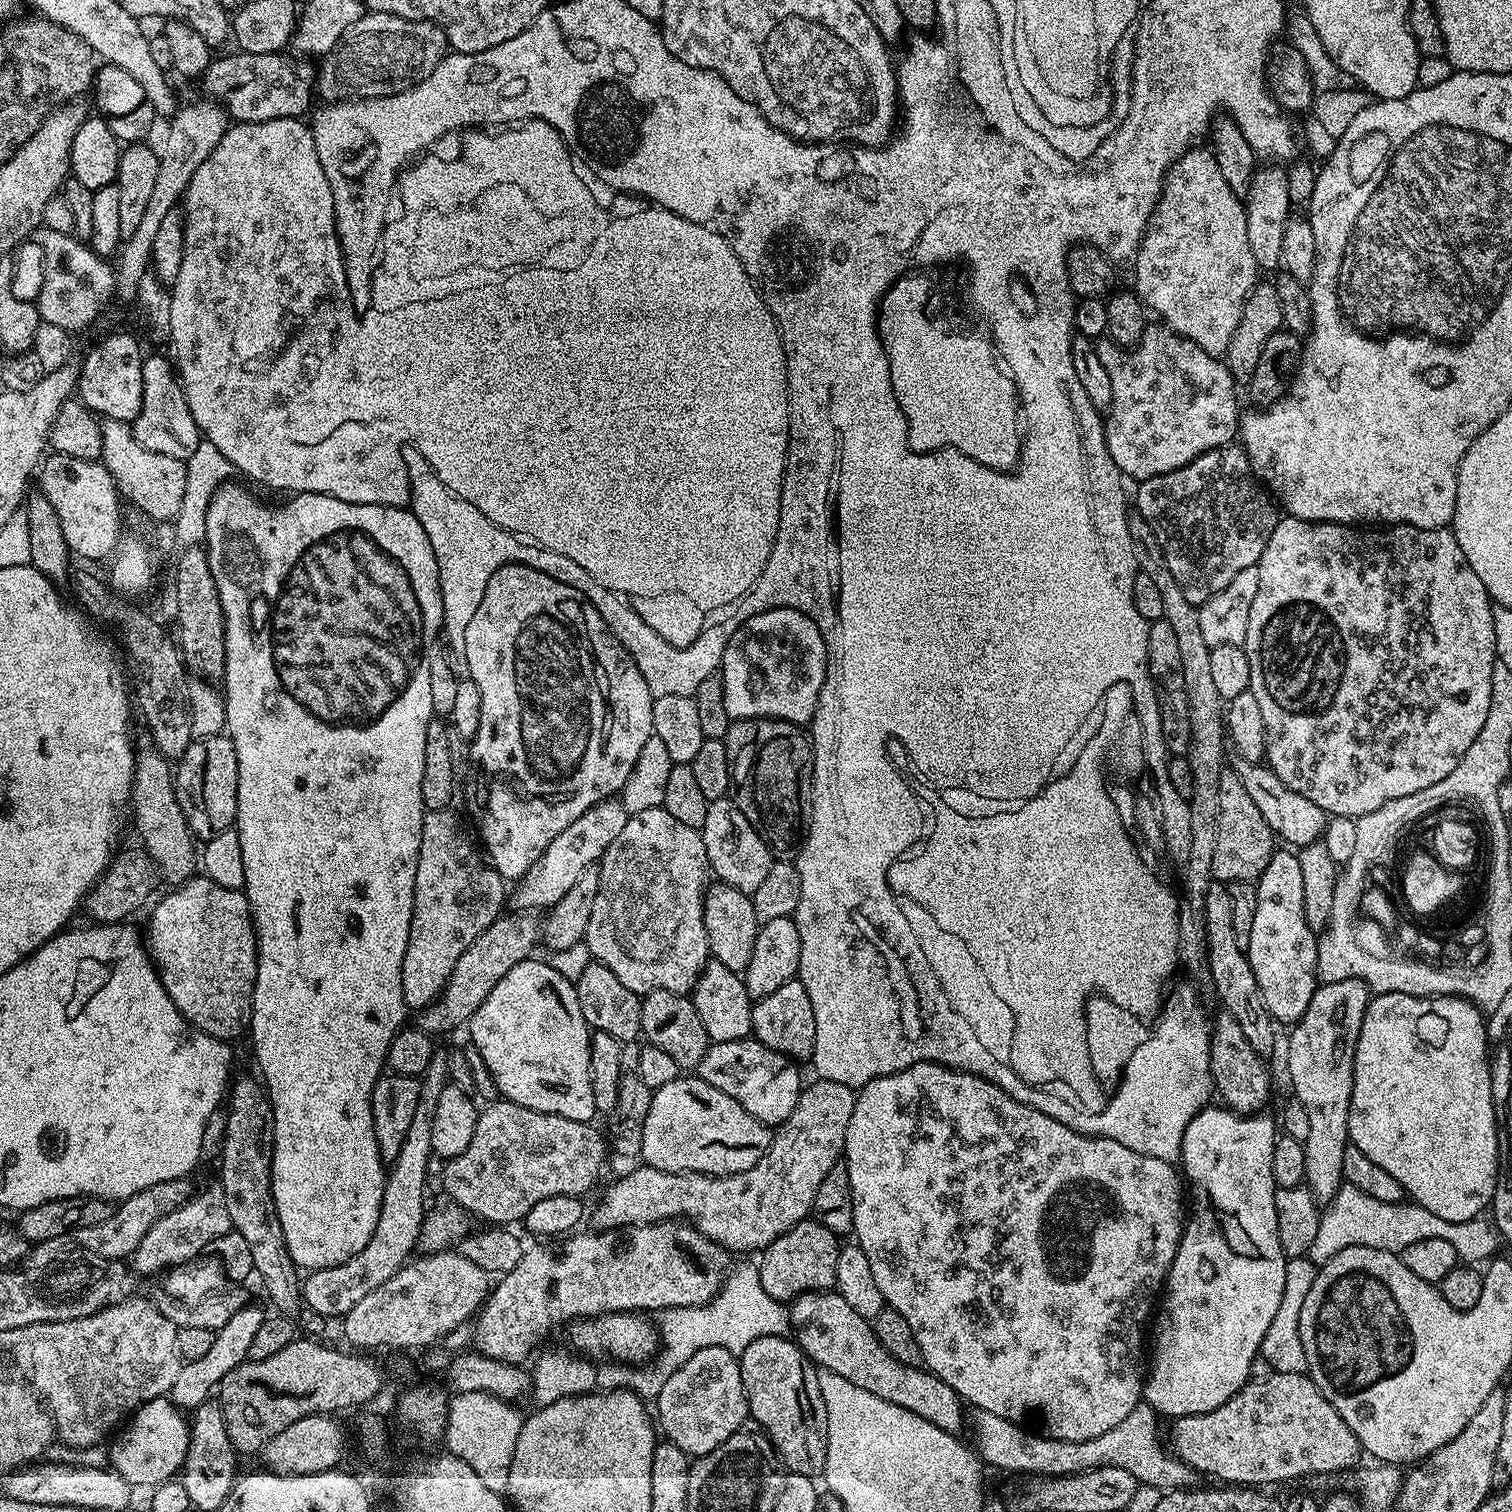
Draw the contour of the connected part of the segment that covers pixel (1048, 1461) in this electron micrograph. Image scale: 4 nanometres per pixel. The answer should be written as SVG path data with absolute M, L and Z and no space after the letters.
M1141 1402L1134 1406L1134 1410L1130 1410L1130 1414L1126 1414L1126 1418L1122 1418L1122 1422L1118 1422L1118 1426L1114 1426L1114 1430L1106 1430L1106 1434L1098 1434L1098 1438L1090 1438L1086 1442L1055 1440L1006 1418L998 1418L998 1414L979 1410L971 1413L970 1428L972 1424L976 1455L987 1467L989 1464L990 1467L1001 1468L1004 1472L1025 1472L1025 1477L1039 1478L1073 1476L1075 1472L1114 1466L1130 1470L1137 1485L1145 1484L1161 1490L1191 1489L1197 1483L1197 1472L1172 1455L1162 1436L1160 1441L1160 1436L1156 1433L1156 1420L1158 1421L1157 1412L1148 1403Z

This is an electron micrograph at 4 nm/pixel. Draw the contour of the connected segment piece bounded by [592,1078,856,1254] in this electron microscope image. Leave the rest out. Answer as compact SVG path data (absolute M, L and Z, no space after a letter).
M819 1078L813 1079L813 1084L801 1091L798 1098L798 1106L790 1114L790 1118L786 1118L783 1124L775 1129L772 1137L772 1145L768 1148L768 1153L756 1163L753 1168L738 1174L730 1174L729 1176L707 1176L701 1172L663 1172L657 1168L647 1166L639 1166L633 1172L628 1172L608 1193L604 1196L604 1201L596 1208L592 1220L597 1229L600 1230L623 1230L631 1229L638 1224L656 1224L659 1220L675 1220L679 1218L681 1221L687 1222L692 1227L697 1228L706 1238L710 1238L715 1244L720 1244L729 1253L735 1252L756 1252L759 1253L765 1248L769 1248L779 1236L786 1234L786 1230L790 1230L798 1222L809 1219L812 1211L812 1203L814 1202L814 1194L818 1194L818 1185L821 1184L822 1178L826 1178L826 1174L830 1174L830 1166L841 1163L844 1154L844 1139L846 1138L846 1126L850 1126L850 1114L854 1114L854 1102L856 1101L856 1092L853 1089L842 1086L842 1082L830 1082Z

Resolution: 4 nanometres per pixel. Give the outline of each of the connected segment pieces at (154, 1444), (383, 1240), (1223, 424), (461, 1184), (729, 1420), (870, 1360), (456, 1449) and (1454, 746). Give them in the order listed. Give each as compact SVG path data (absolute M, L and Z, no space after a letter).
M245 1306L236 1311L221 1328L215 1329L212 1345L202 1358L181 1363L178 1370L178 1378L174 1378L174 1386L170 1393L170 1399L163 1396L153 1400L145 1400L135 1412L131 1413L127 1421L128 1429L115 1441L114 1447L118 1450L130 1450L130 1452L184 1452L186 1447L186 1416L183 1416L171 1400L180 1408L194 1410L199 1404L205 1403L204 1383L209 1380L212 1386L219 1385L220 1379L230 1370L234 1370L248 1359L250 1342L257 1332L258 1326L262 1326L265 1313L256 1308Z
M447 1055L433 1056L420 1080L420 1097L418 1110L414 1110L414 1122L410 1122L410 1130L406 1130L406 1138L402 1138L402 1150L398 1150L395 1160L391 1161L387 1169L378 1226L374 1226L370 1242L366 1242L366 1246L362 1246L362 1250L358 1250L354 1258L338 1266L309 1271L302 1280L303 1307L318 1310L318 1314L325 1318L342 1318L361 1298L366 1298L370 1290L382 1286L386 1278L393 1276L403 1264L408 1263L417 1251L420 1227L423 1226L426 1215L424 1183L428 1161L434 1156L430 1146L430 1126L434 1118L434 1106L438 1104L438 1094L442 1094L449 1082Z
M1167 326L1159 327L1160 328L1149 327L1147 331L1145 331L1142 339L1140 339L1139 344L1135 345L1131 350L1121 348L1120 345L1111 342L1104 342L1104 345L1101 343L1098 348L1100 357L1102 358L1102 366L1106 366L1106 374L1110 374L1110 386L1114 386L1112 406L1107 409L1106 419L1104 420L1106 446L1110 450L1110 458L1120 468L1121 473L1123 473L1125 477L1133 476L1133 481L1136 482L1149 480L1162 474L1170 474L1174 470L1178 470L1182 466L1194 462L1196 458L1202 454L1206 454L1210 450L1222 448L1226 444L1233 443L1238 436L1240 417L1242 415L1242 408L1236 405L1238 385L1235 378L1230 374L1227 363L1225 363L1221 357L1211 356L1206 350L1202 350L1202 346L1185 340L1183 336L1178 335L1177 332L1173 332L1171 328Z
M503 1098L493 1099L479 1109L480 1117L474 1126L474 1138L470 1138L470 1146L445 1163L444 1192L465 1212L473 1217L488 1220L492 1226L512 1226L515 1220L523 1221L538 1206L538 1202L555 1196L579 1196L592 1188L600 1167L604 1164L606 1140L591 1123L574 1122L570 1118L562 1118L558 1114L546 1114L538 1110L530 1110L526 1106L518 1106Z
M706 1346L698 1350L694 1358L686 1358L686 1362L682 1362L682 1366L678 1366L678 1370L666 1378L662 1390L656 1396L654 1407L659 1431L668 1435L665 1436L667 1443L678 1446L678 1450L685 1452L689 1458L705 1456L710 1454L710 1450L718 1450L718 1446L722 1446L722 1442L726 1442L726 1438L730 1438L730 1434L742 1427L750 1416L737 1353L722 1346Z
M804 1292L791 1301L788 1322L796 1345L817 1369L838 1374L838 1378L846 1378L846 1382L854 1382L854 1386L862 1386L862 1390L870 1390L870 1394L878 1394L878 1398L894 1402L894 1406L902 1406L947 1432L956 1434L963 1424L965 1427L966 1408L957 1392L933 1372L898 1362L878 1342L875 1327L854 1314L839 1292Z
M489 1392L456 1394L448 1405L448 1425L444 1431L447 1451L466 1462L466 1466L470 1466L470 1470L482 1478L482 1483L490 1486L490 1490L501 1494L508 1490L510 1462L525 1421L516 1408L515 1403L500 1400Z
M1285 515L1277 519L1274 534L1270 534L1270 542L1266 542L1266 550L1262 550L1258 570L1258 595L1254 598L1254 606L1250 606L1250 630L1246 630L1246 638L1242 645L1246 658L1250 662L1250 690L1254 698L1258 698L1258 707L1262 710L1262 722L1266 725L1266 750L1264 755L1269 768L1290 786L1302 798L1310 798L1314 806L1322 806L1322 810L1335 816L1359 818L1386 806L1394 798L1406 798L1406 794L1418 794L1418 790L1426 790L1426 786L1434 786L1434 782L1442 782L1450 770L1460 765L1460 759L1470 750L1470 742L1478 738L1482 726L1486 726L1486 714L1490 714L1490 694L1494 690L1492 675L1498 672L1496 643L1494 642L1494 618L1492 609L1494 601L1489 596L1486 586L1482 586L1482 578L1474 574L1474 566L1466 562L1466 554L1462 554L1462 546L1458 546L1458 538L1448 528L1415 528L1409 524L1391 526L1349 526L1347 524L1321 524L1318 520L1300 520L1297 516Z

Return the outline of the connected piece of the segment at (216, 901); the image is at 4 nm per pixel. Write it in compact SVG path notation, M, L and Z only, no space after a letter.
M197 874L191 876L184 884L175 885L171 890L168 890L168 893L156 905L154 904L151 905L151 908L153 907L152 913L148 916L146 947L150 953L150 959L156 973L160 976L162 986L166 990L166 994L170 996L176 1009L195 1031L210 1034L215 1040L231 1041L231 1036L238 1035L240 1027L243 1024L245 1027L246 1021L249 1019L252 1011L252 991L256 981L256 930L252 926L252 907L248 905L248 897L244 895L241 889L218 886L218 882L214 882L208 876Z

